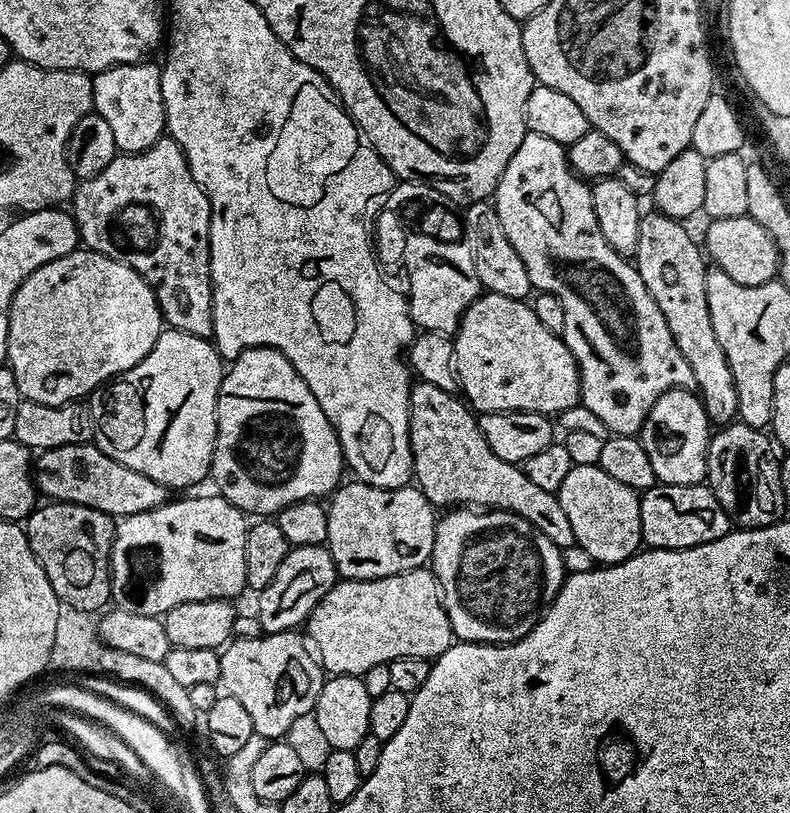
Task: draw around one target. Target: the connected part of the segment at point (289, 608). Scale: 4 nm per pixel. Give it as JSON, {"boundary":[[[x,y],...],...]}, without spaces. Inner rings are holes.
{"boundary":[[[315,544],[289,547],[282,566],[278,566],[278,574],[274,574],[270,586],[266,586],[258,594],[261,633],[291,632],[299,629],[337,582],[336,563],[327,546]]]}

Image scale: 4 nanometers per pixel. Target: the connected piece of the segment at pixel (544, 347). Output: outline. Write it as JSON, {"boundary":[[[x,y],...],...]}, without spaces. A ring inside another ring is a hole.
{"boundary":[[[489,291],[481,294],[464,311],[460,326],[454,333],[454,363],[459,391],[464,391],[463,399],[480,414],[541,412],[551,417],[581,403],[580,368],[575,358],[557,333],[546,330],[546,326],[538,322],[538,314],[534,314],[531,303],[524,300],[506,298]]]}

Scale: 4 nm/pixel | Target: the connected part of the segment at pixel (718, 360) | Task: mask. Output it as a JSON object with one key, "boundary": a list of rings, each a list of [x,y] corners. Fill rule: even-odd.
{"boundary":[[[655,210],[649,212],[649,216],[647,213],[640,218],[634,257],[636,269],[642,282],[646,282],[646,290],[650,290],[650,298],[658,302],[658,310],[662,310],[666,318],[666,326],[670,326],[670,334],[674,334],[678,350],[682,350],[682,358],[686,358],[686,362],[690,362],[690,370],[694,370],[694,386],[709,421],[716,426],[733,423],[738,416],[738,390],[730,362],[718,342],[718,334],[714,334],[714,322],[710,322],[710,306],[706,302],[708,272],[704,268],[705,253],[697,237],[695,240],[681,221]]]}

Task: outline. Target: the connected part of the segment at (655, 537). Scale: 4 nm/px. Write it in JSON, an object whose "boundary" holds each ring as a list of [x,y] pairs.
{"boundary":[[[707,483],[662,484],[640,492],[640,513],[642,514],[642,541],[649,549],[693,548],[714,542],[730,530],[726,510],[714,498]]]}

